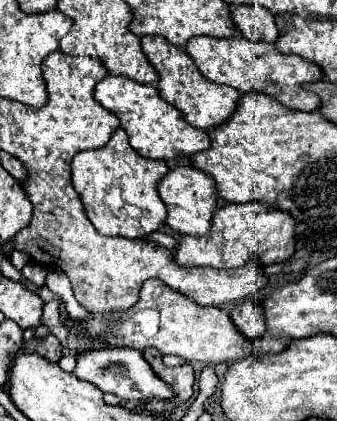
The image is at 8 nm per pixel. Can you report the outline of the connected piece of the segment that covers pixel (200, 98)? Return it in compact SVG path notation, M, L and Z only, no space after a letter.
M141 36L141 48L143 48L143 54L147 56L147 60L151 62L151 66L159 74L155 88L161 92L165 102L169 102L171 106L175 106L181 112L185 122L189 122L195 128L209 130L209 128L223 124L235 112L241 94L231 86L221 86L221 84L213 84L213 82L205 80L197 72L195 62L187 56L187 52L183 48L169 44L161 36Z

